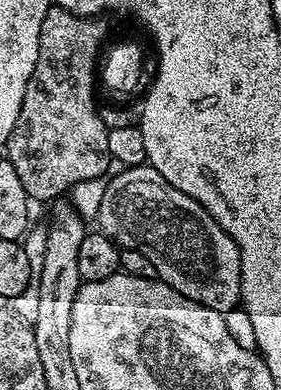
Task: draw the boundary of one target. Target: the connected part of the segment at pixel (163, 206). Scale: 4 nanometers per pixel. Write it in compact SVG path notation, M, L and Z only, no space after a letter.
M149 164L127 166L117 172L119 174L114 179L106 182L96 219L97 229L107 234L115 246L143 253L148 262L155 265L157 277L185 298L219 312L237 307L242 296L240 252L232 236L228 236L228 232L224 232L224 228L220 228L220 224L216 224L216 220L212 220L212 216L208 216L208 212L196 204L192 196L184 196L184 192L172 188L172 184L168 184L168 180L164 180L164 176L160 176L160 172Z

